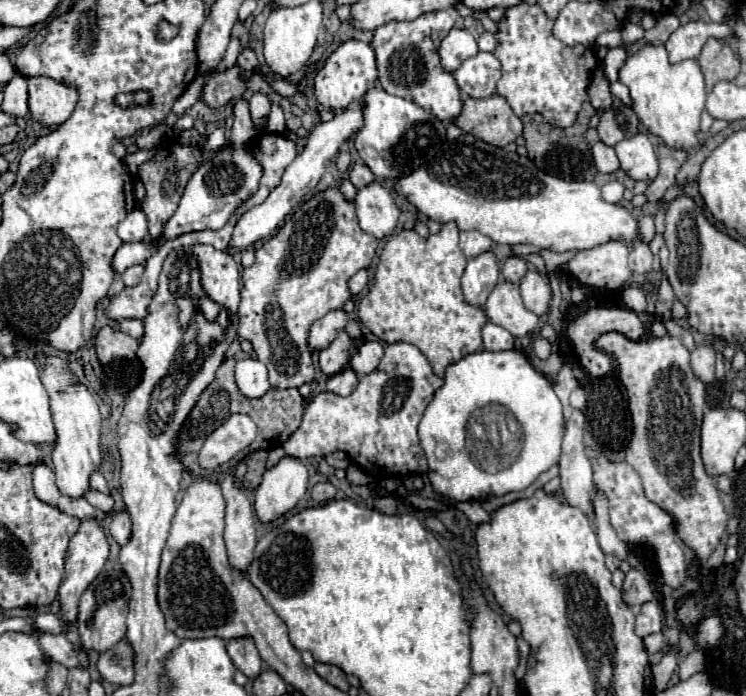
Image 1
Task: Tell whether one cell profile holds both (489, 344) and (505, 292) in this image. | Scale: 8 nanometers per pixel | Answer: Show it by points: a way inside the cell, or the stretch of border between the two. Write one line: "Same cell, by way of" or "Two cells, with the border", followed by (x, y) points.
Two cells, with the border (489, 320), (492, 323), (500, 325), (500, 327), (504, 327), (504, 329), (506, 329), (506, 331), (509, 331), (515, 338)

